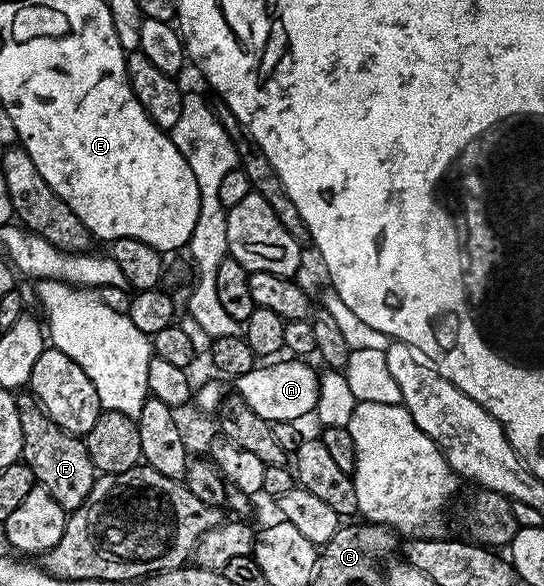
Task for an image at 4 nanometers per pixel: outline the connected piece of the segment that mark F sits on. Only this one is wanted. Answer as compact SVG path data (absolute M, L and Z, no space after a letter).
M24 394L16 396L16 405L22 422L20 455L23 463L30 466L37 485L46 489L50 498L54 498L54 502L58 502L58 506L62 506L65 513L72 512L78 506L82 506L82 502L86 502L86 494L90 494L98 475L95 466L92 465L87 443L81 437L72 436L58 427L36 403L35 396L22 395Z

